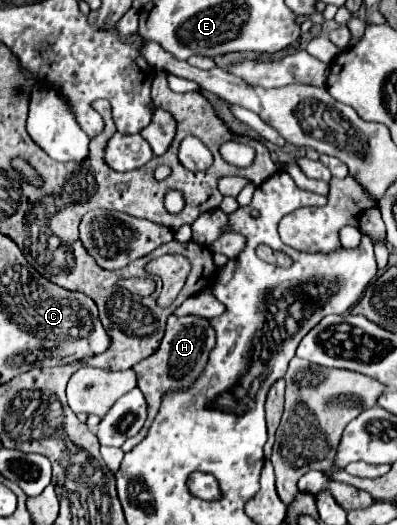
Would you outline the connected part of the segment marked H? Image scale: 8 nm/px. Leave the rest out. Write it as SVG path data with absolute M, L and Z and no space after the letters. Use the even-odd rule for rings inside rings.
M175 314L169 316L167 330L165 330L165 336L163 336L159 350L153 356L141 360L133 368L137 372L137 388L145 394L147 404L149 404L149 418L147 418L143 430L137 436L127 439L127 442L123 444L125 452L129 452L133 446L137 446L147 436L147 430L149 430L155 414L159 412L163 396L169 392L187 390L201 376L201 370L205 370L205 362L209 360L209 352L213 350L213 346L215 346L215 330L209 326L207 318L175 316Z

